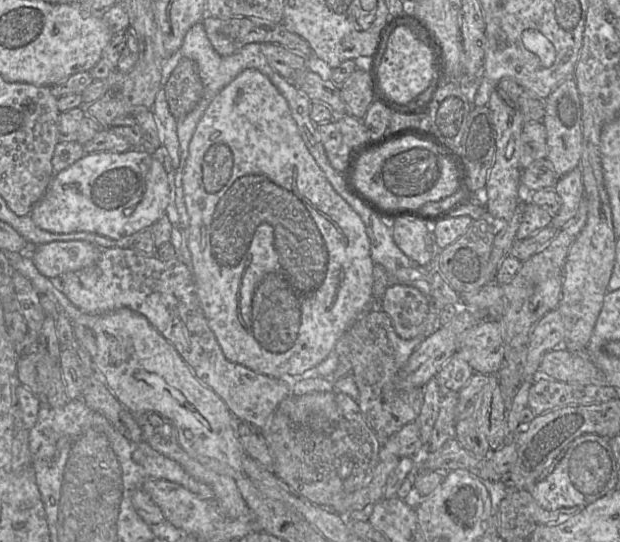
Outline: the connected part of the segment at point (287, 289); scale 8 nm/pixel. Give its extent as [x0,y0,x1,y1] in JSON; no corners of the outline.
[182,70,374,378]

